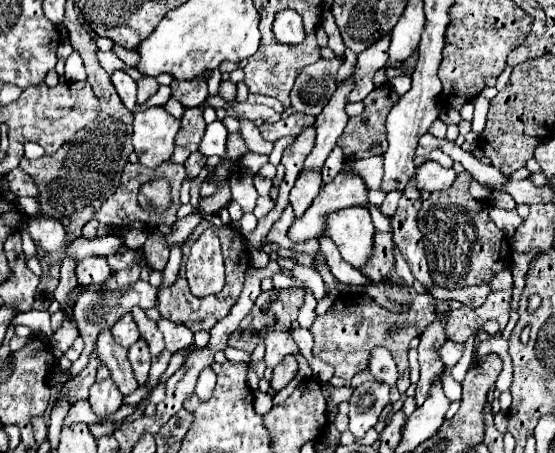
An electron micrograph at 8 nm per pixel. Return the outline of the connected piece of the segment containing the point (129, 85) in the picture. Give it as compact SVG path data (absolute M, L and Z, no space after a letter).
M114 70L110 74L110 78L112 78L112 84L114 84L118 96L122 98L124 106L128 110L132 110L136 104L136 82L124 70Z

